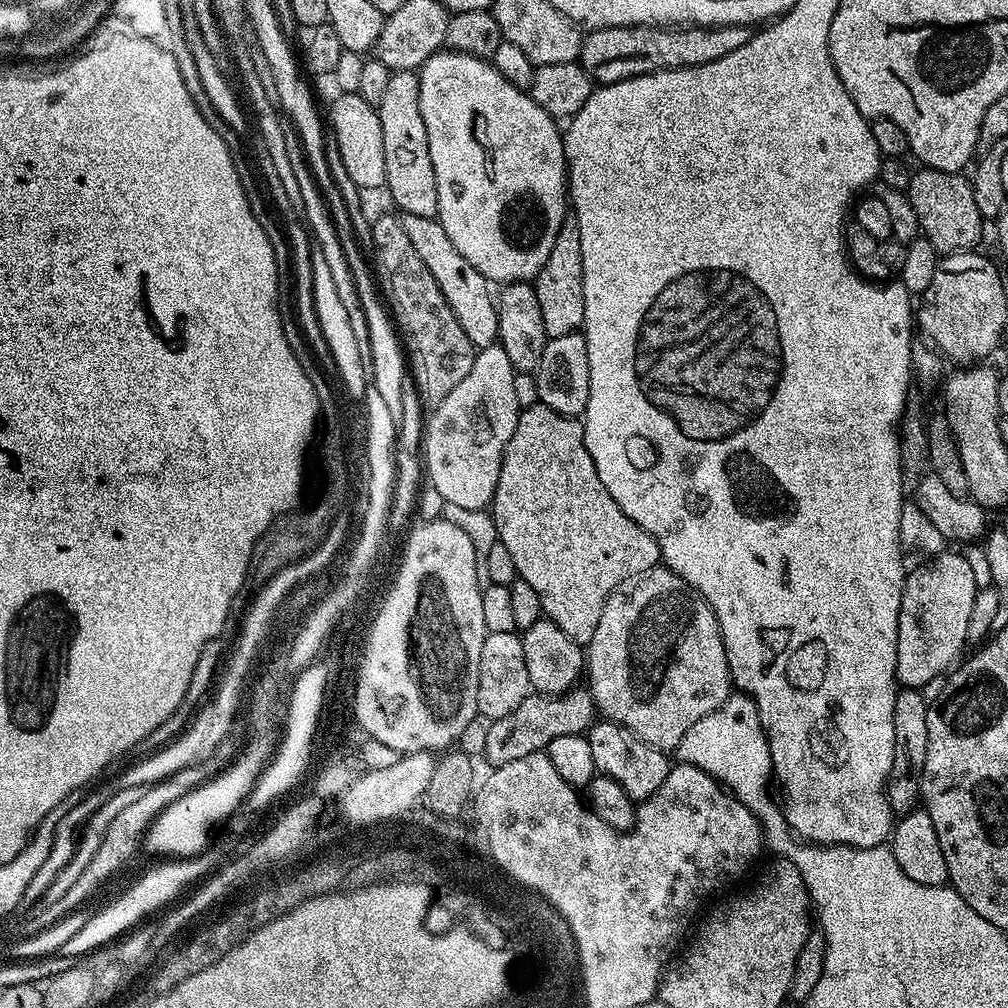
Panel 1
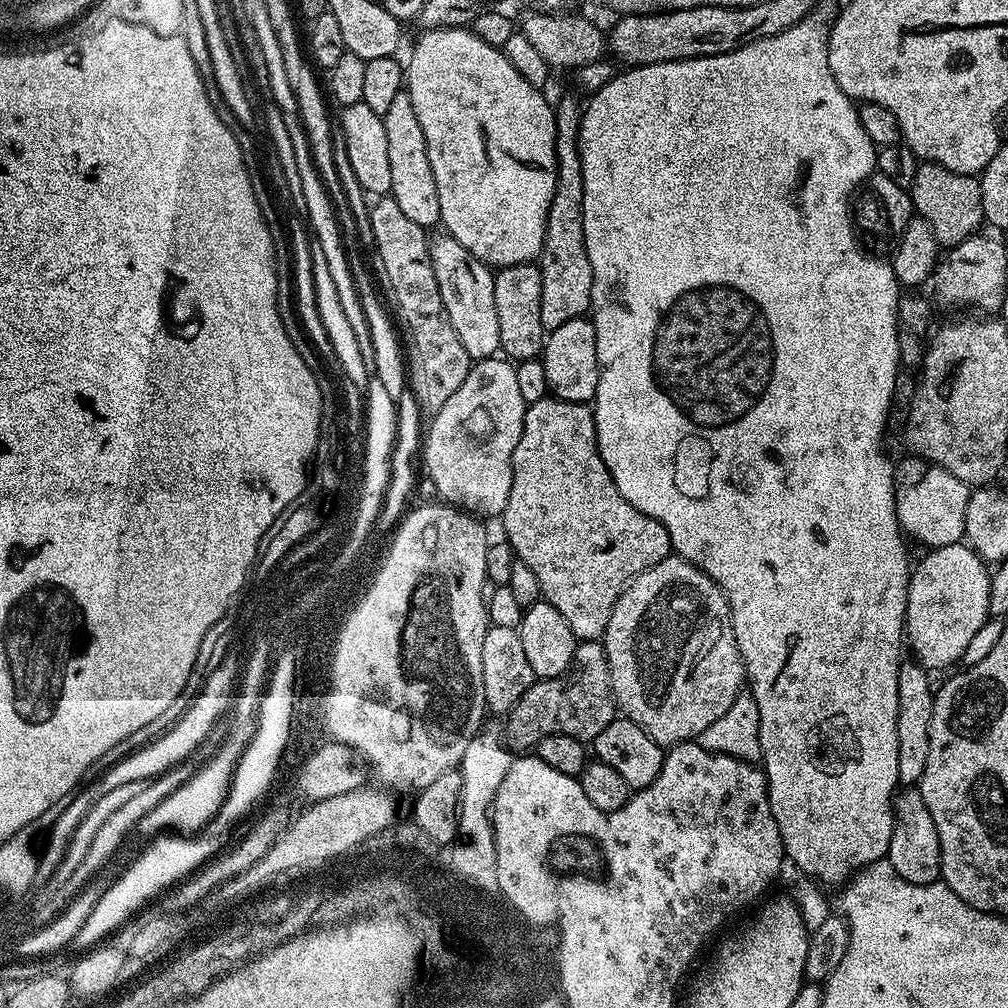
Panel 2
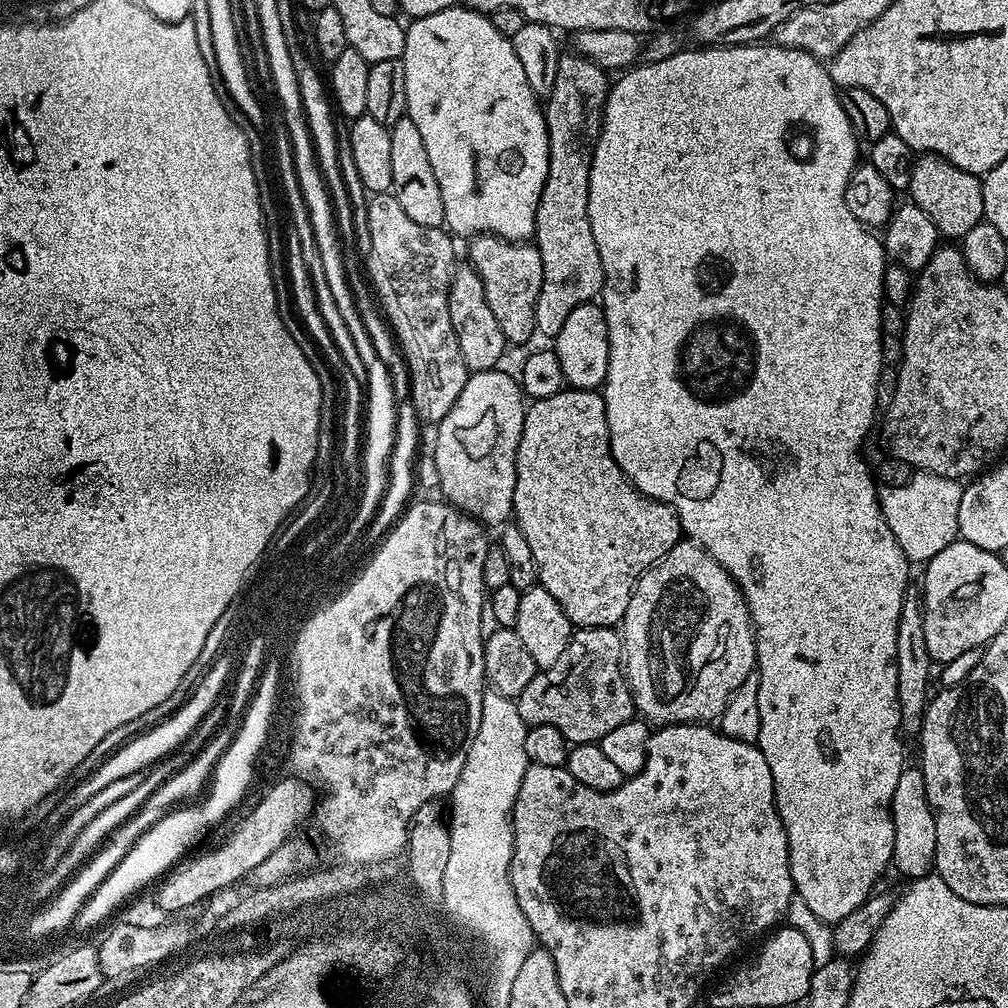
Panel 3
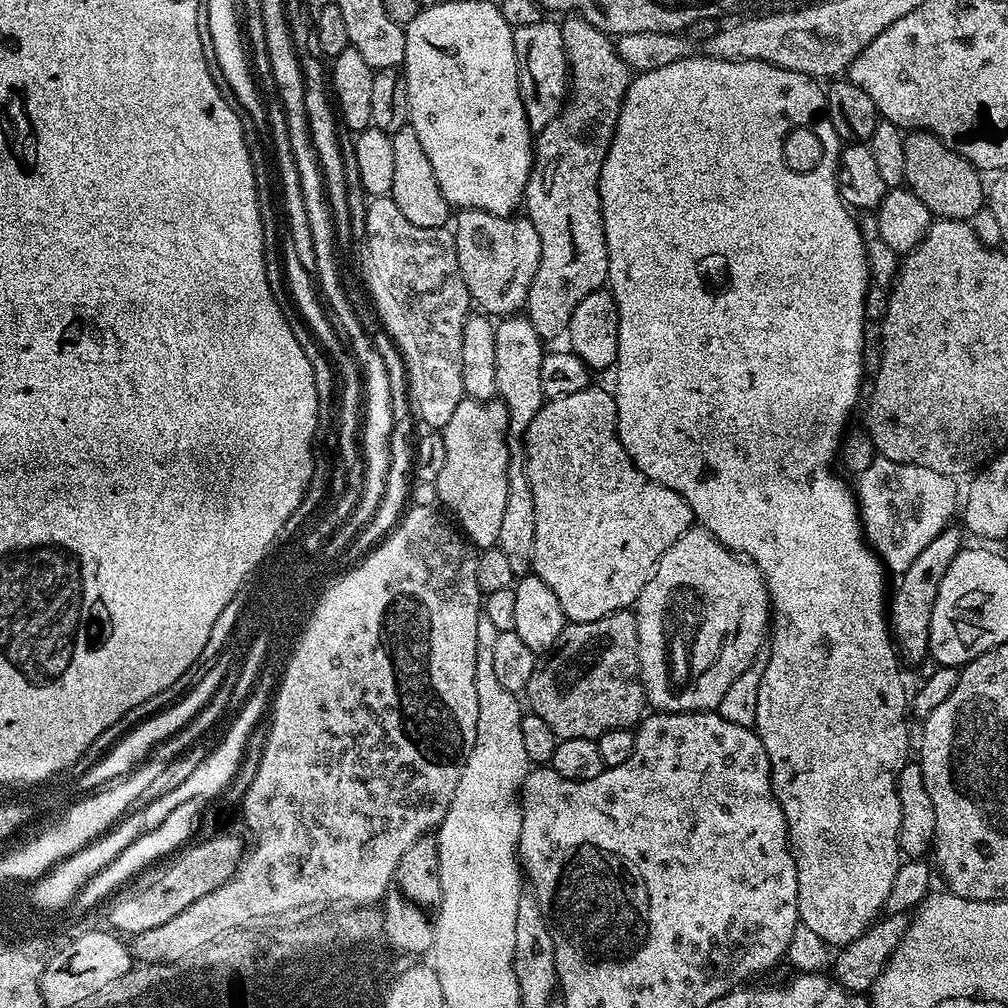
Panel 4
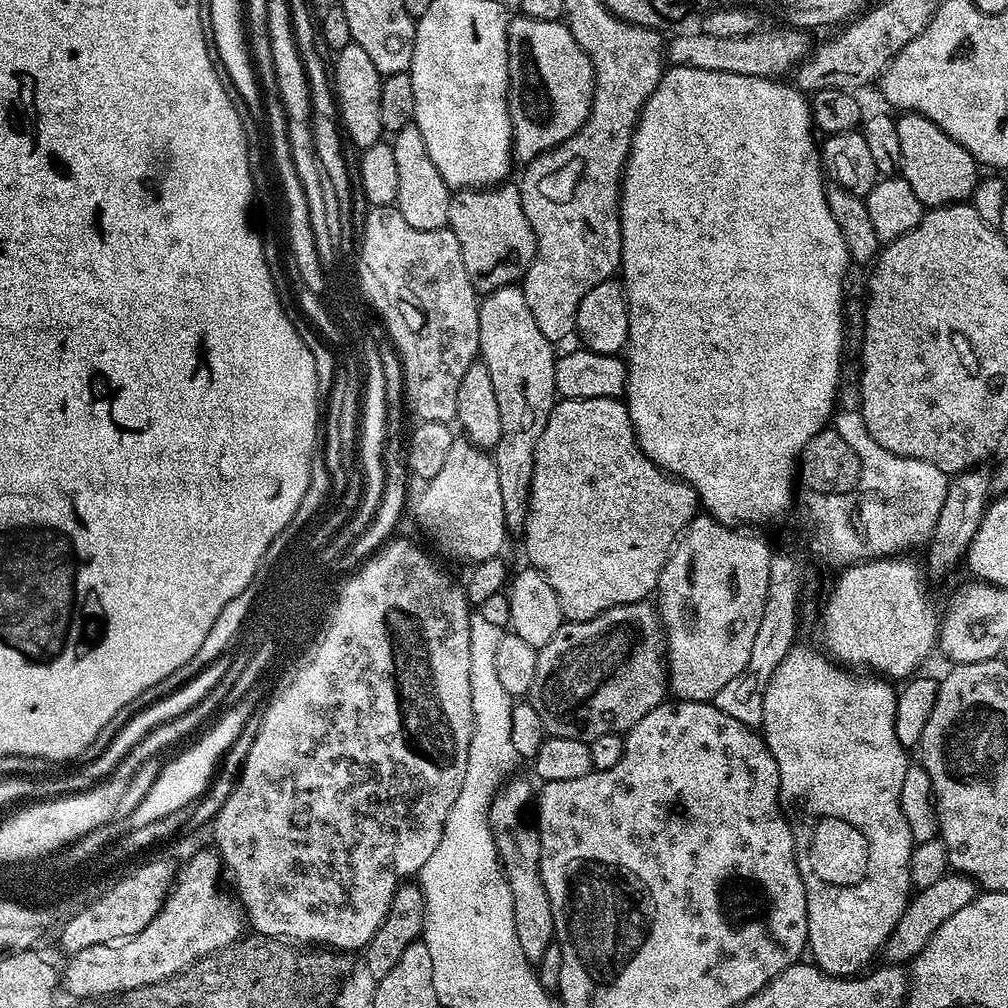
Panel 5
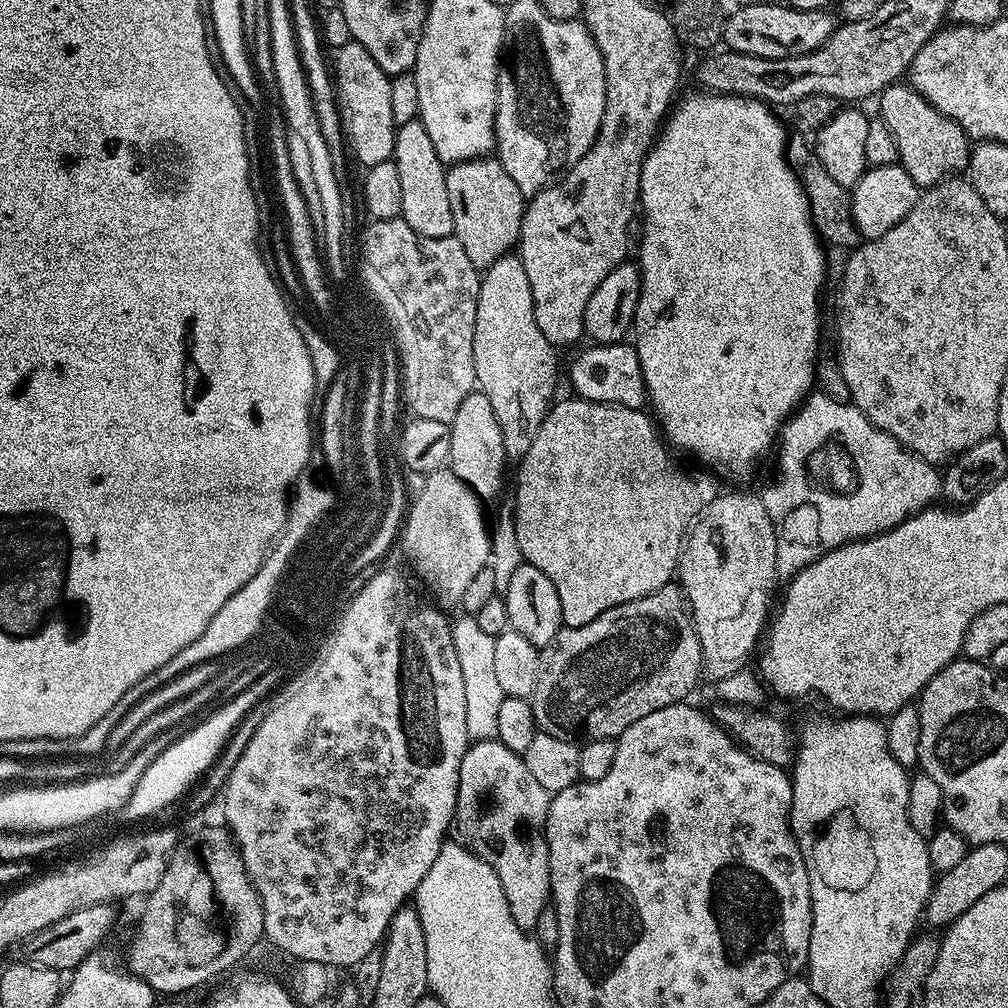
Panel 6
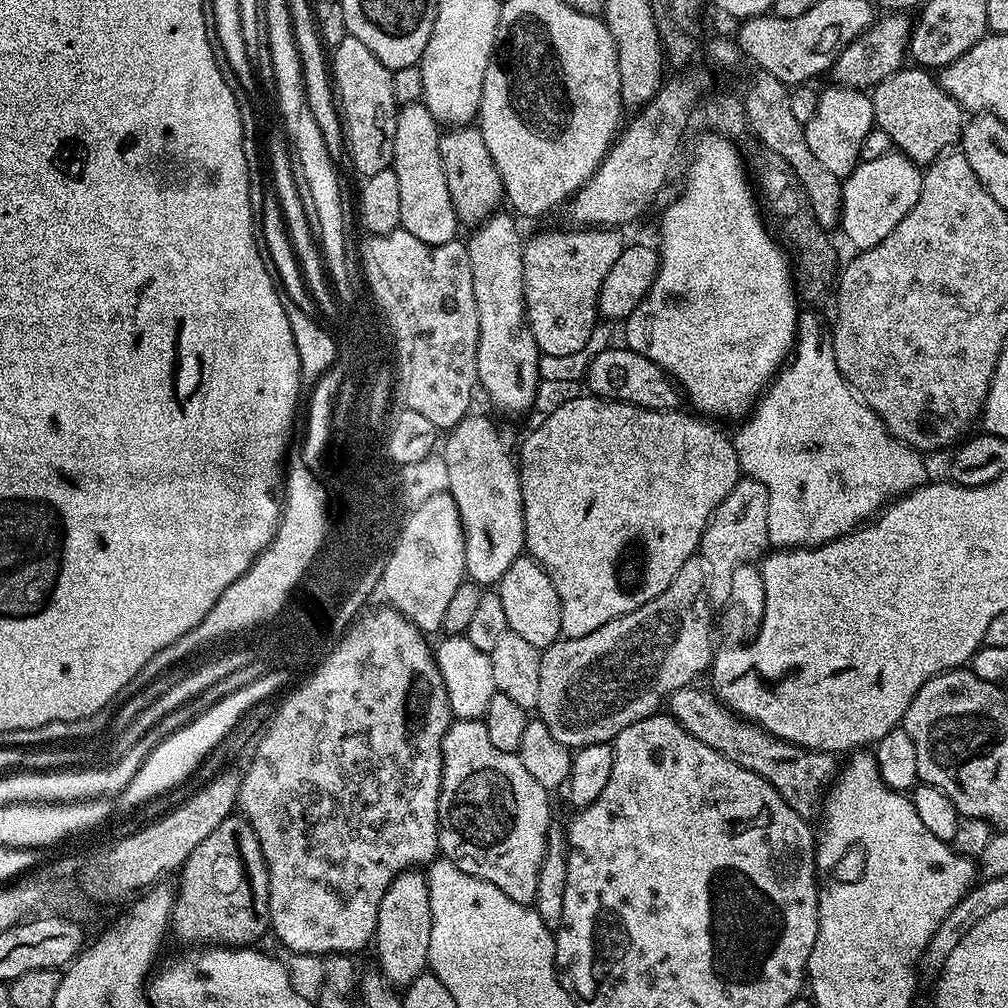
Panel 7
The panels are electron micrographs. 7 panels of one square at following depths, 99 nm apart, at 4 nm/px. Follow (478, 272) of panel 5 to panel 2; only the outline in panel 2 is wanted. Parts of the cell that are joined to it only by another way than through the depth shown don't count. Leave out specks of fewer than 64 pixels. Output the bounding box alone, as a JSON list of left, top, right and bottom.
[494,263,546,362]

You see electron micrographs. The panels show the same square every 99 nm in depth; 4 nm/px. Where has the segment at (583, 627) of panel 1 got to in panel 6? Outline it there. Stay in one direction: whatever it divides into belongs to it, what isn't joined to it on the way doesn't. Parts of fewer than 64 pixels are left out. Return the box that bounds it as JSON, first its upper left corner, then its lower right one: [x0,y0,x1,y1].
[512,398,718,628]

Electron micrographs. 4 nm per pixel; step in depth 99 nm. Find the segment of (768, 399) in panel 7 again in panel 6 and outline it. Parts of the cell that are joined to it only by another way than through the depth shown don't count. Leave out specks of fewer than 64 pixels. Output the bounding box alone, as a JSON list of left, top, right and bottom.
[759,390,942,578]

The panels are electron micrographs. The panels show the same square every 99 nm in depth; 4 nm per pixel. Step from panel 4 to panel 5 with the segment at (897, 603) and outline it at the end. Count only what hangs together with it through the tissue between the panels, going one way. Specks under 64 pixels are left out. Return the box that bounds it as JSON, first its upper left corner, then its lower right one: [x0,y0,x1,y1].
[926,466,992,576]

